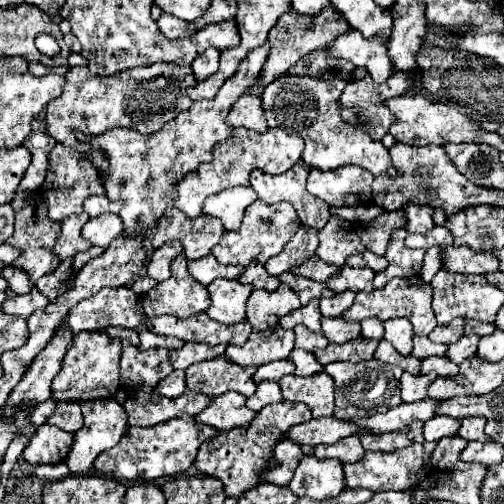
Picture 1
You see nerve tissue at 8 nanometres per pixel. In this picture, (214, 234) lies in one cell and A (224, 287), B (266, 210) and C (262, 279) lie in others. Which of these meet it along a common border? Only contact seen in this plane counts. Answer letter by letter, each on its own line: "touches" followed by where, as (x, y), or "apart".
A: apart
B: touches (217, 243)
C: apart

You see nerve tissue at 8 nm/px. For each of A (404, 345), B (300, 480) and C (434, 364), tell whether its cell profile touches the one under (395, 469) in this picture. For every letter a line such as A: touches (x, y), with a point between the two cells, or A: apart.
A: apart
B: touches (344, 476)
C: apart

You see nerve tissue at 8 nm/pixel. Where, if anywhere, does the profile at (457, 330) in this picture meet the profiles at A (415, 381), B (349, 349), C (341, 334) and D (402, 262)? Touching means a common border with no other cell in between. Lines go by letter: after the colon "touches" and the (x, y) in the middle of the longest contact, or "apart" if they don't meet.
A: apart
B: apart
C: apart
D: apart

